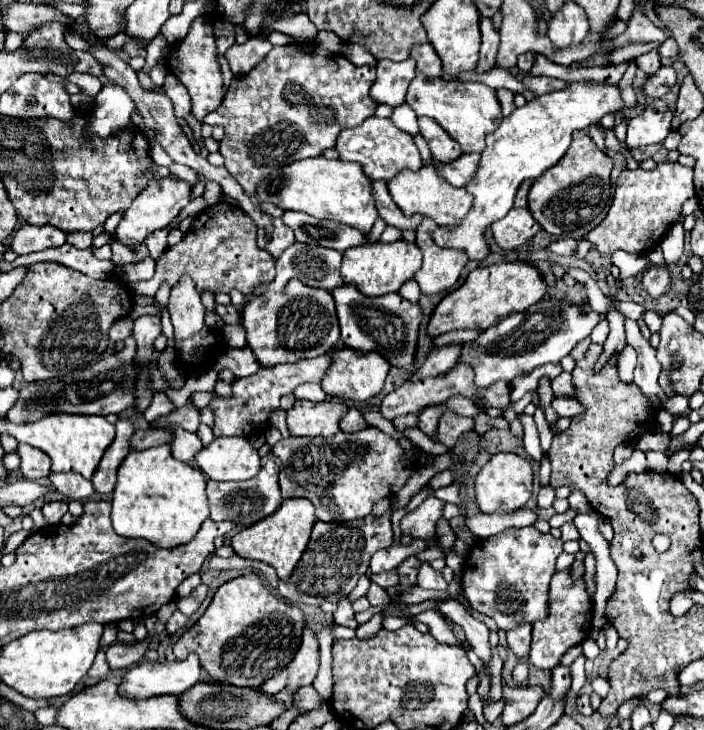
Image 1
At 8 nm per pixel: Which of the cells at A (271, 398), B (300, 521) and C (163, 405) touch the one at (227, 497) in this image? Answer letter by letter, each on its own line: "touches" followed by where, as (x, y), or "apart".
A: apart
B: touches (263, 518)
C: apart

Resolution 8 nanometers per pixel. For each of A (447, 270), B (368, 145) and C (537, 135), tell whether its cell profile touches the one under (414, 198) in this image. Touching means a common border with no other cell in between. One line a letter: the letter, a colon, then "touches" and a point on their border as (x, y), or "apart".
A: touches (432, 220)
B: touches (405, 169)
C: touches (466, 213)

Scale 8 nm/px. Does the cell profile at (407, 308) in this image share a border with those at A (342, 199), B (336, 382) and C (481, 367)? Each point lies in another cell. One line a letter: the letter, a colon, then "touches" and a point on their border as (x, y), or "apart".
A: apart
B: touches (367, 352)
C: apart

